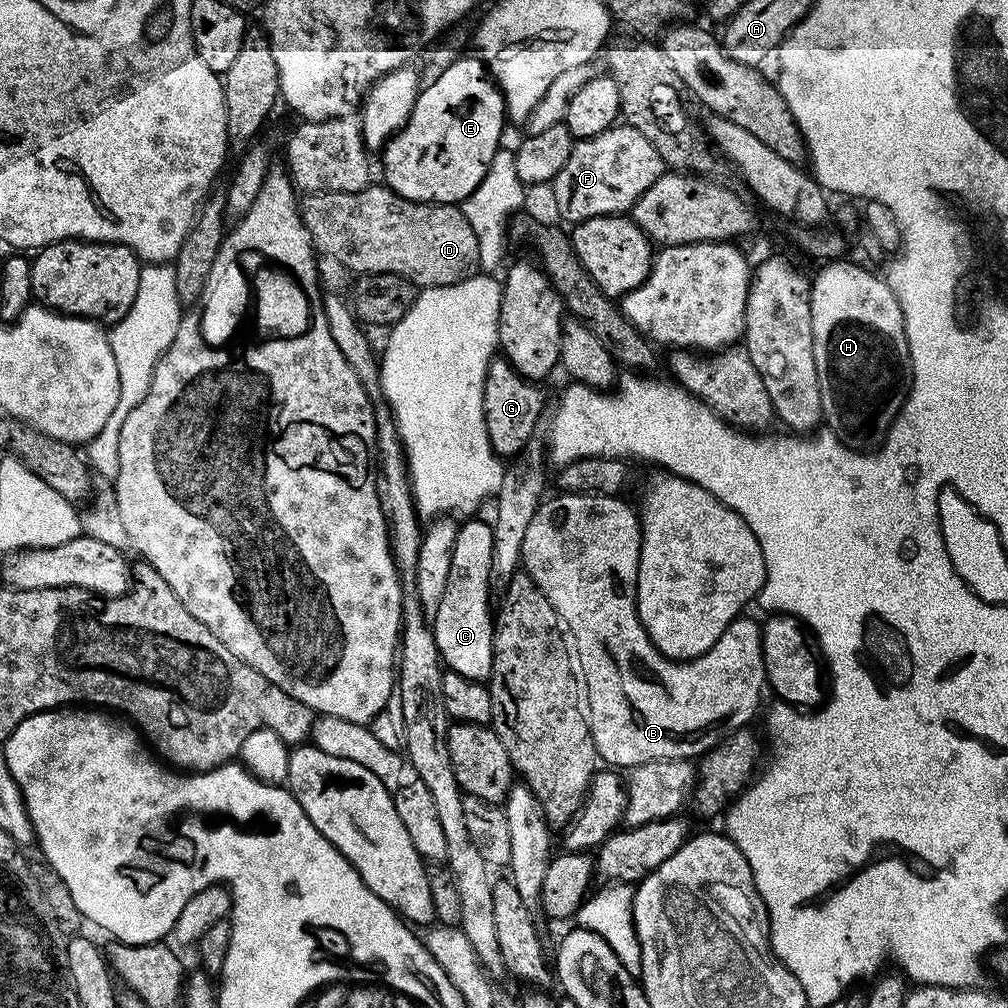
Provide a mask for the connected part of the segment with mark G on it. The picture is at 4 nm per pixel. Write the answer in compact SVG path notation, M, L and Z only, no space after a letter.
M493 358L488 364L484 379L484 425L490 438L490 446L501 458L519 457L520 453L537 435L536 427L540 424L540 415L544 412L544 392L535 380L528 380L510 366L503 358Z

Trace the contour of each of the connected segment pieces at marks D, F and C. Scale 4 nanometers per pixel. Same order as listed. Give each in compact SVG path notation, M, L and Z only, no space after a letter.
M376 183L354 194L313 192L303 197L304 225L321 257L340 260L352 274L400 275L420 290L450 286L477 275L478 238L460 206L414 202Z
M620 122L594 138L576 140L570 150L570 159L566 166L562 166L562 170L558 170L556 179L550 185L550 191L552 200L556 203L557 214L562 219L569 220L569 225L575 226L586 218L627 213L636 205L638 198L642 198L642 194L646 194L646 190L650 190L650 186L658 182L658 178L663 176L665 171L664 160L658 150L654 150L653 144L629 124Z
M476 518L465 519L468 521L465 524L464 522L461 523L457 530L457 538L450 558L450 578L446 582L446 594L442 594L442 602L434 617L434 631L441 661L451 671L462 674L462 678L484 682L492 674L494 608L493 605L488 605L488 599L492 596L492 588L494 589L494 577L492 575L494 538L492 537L492 525L487 519L485 521L472 519Z

